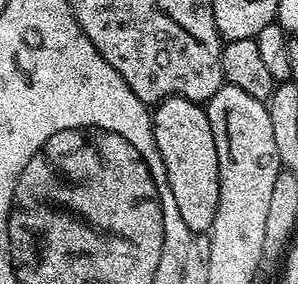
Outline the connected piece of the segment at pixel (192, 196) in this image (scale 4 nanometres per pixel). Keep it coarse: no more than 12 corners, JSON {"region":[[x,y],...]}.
{"region":[[187,98],[151,123],[185,228],[210,231],[219,165],[206,109]]}

